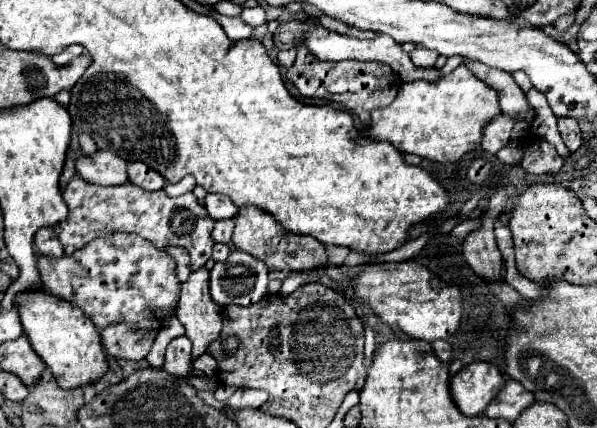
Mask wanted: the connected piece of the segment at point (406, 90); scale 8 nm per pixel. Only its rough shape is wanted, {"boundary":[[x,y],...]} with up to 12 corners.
{"boundary":[[460,65],[404,83],[364,137],[450,163],[480,147],[496,91]]}

